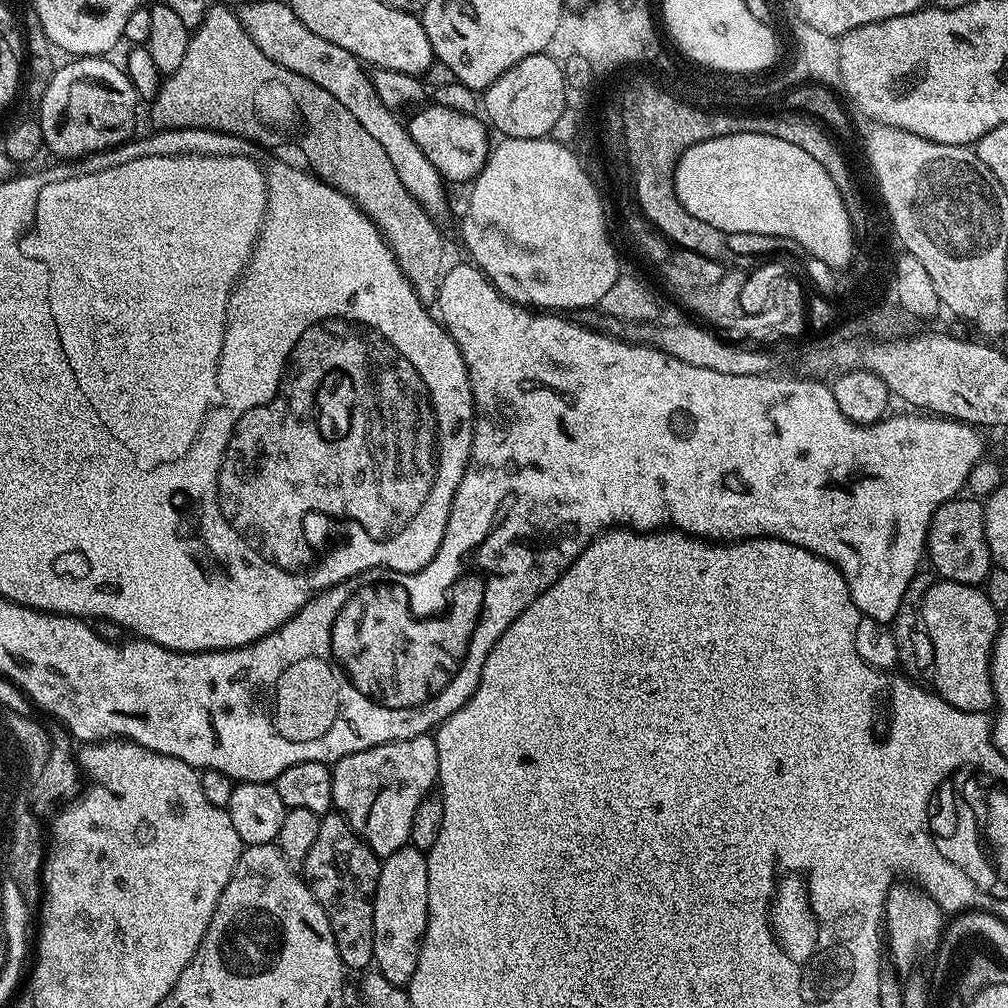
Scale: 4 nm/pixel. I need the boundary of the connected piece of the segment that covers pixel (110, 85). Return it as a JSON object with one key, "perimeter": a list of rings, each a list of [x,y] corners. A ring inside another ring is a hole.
{"perimeter":[[[103,55],[77,56],[69,59],[69,64],[58,67],[44,85],[44,93],[38,98],[40,104],[40,129],[44,139],[44,148],[56,156],[65,156],[65,161],[76,162],[98,152],[106,152],[116,144],[133,139],[132,127],[136,124],[136,87],[128,77],[127,71],[115,64],[112,58]]]}

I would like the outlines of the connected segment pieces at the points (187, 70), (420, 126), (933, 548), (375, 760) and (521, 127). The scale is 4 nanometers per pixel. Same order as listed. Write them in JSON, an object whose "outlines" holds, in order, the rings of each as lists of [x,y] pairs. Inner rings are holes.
{"outlines":[[[[214,3],[207,9],[202,22],[188,37],[186,55],[182,57],[182,66],[178,70],[167,73],[166,79],[161,83],[160,92],[150,102],[152,108],[152,120],[157,129],[166,128],[208,128],[214,133],[231,134],[240,136],[243,140],[250,140],[253,144],[269,146],[268,144],[296,144],[299,150],[306,154],[309,162],[314,166],[313,171],[320,179],[325,180],[338,191],[352,197],[368,216],[376,227],[384,234],[385,240],[392,248],[398,261],[408,260],[406,248],[408,240],[406,232],[396,230],[392,224],[392,204],[396,204],[396,192],[398,192],[398,177],[394,165],[386,150],[374,140],[346,110],[330,94],[302,74],[296,74],[294,70],[288,70],[278,62],[274,62],[258,50],[246,34],[239,15],[232,12],[224,4]]],[[[435,102],[413,111],[412,114],[413,116],[407,117],[406,120],[410,138],[414,138],[418,146],[422,146],[422,154],[426,154],[430,162],[434,162],[434,166],[445,181],[468,182],[483,170],[490,151],[490,143],[488,144],[490,128],[479,115],[459,113],[458,110],[447,109],[446,106]]],[[[947,500],[934,514],[928,527],[927,563],[932,563],[937,577],[959,584],[983,585],[993,570],[990,546],[984,529],[984,504],[976,500]]],[[[431,735],[395,740],[335,761],[332,803],[375,856],[386,857],[409,843],[410,826],[424,796],[437,783],[438,750]]],[[[542,51],[530,54],[530,58],[522,58],[522,62],[510,66],[491,86],[483,89],[482,112],[487,123],[495,131],[497,128],[501,132],[499,134],[501,137],[509,140],[542,140],[549,134],[555,133],[552,131],[558,128],[566,113],[564,92],[566,93],[566,81],[558,62],[554,62],[554,58],[547,51]]]]}

